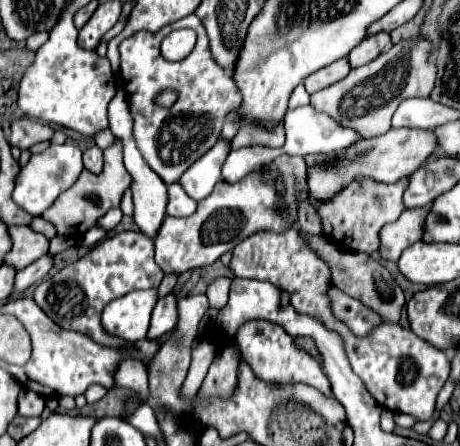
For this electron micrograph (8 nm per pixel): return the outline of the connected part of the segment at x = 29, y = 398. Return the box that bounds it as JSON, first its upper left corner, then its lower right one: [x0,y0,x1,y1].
[19,388,45,416]

